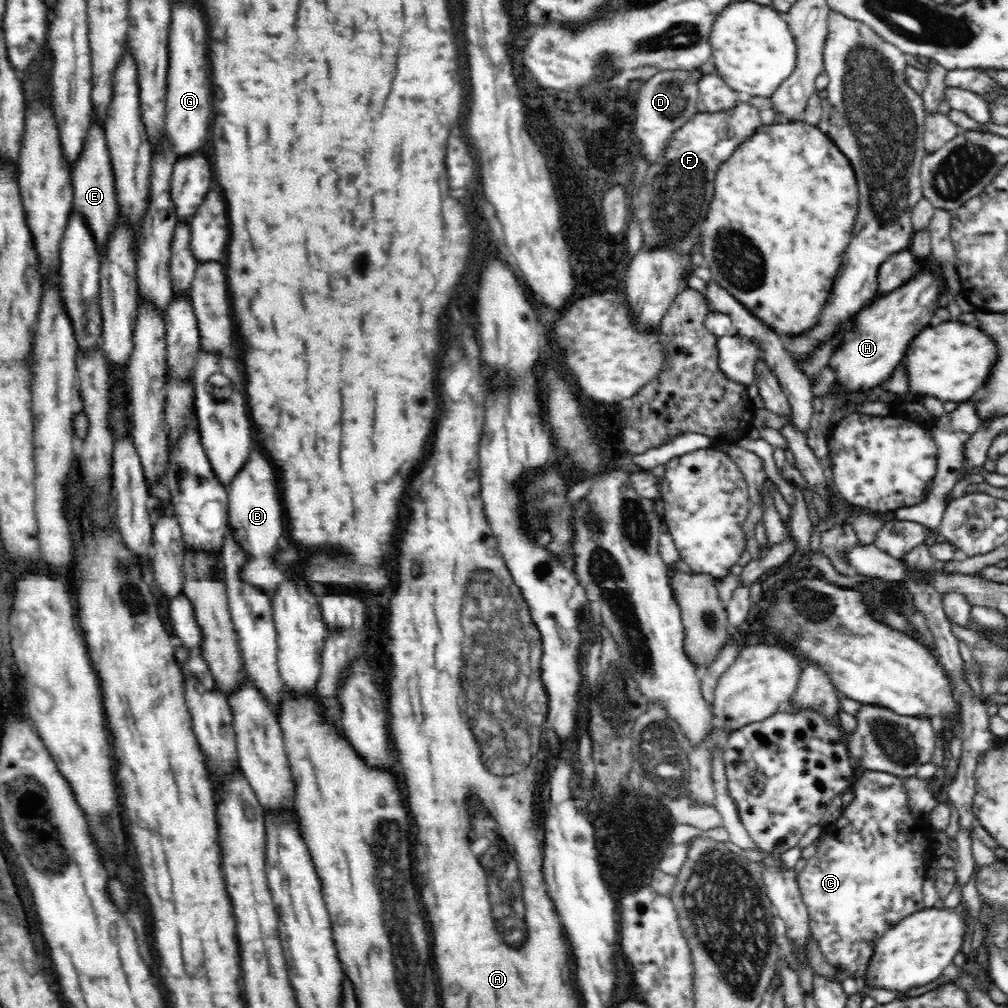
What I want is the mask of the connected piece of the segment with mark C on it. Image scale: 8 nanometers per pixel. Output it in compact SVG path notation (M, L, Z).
M861 770L859 773L862 774L862 778L858 777L858 784L853 785L852 789L855 792L854 801L844 810L842 817L834 823L834 828L828 828L828 834L825 834L823 837L823 842L818 848L817 854L807 860L807 864L798 878L801 895L809 914L813 940L817 942L820 954L822 954L830 966L833 966L841 975L843 974L844 978L854 979L862 976L863 972L867 970L872 956L875 955L875 946L879 938L892 927L895 927L904 917L910 916L910 914L924 908L924 901L922 900L924 898L922 894L923 883L924 881L929 881L926 864L936 858L936 840L934 840L932 834L937 831L928 824L928 818L916 818L914 814L910 813L906 791L901 785L904 780L903 777L898 777L894 773L872 770Z

